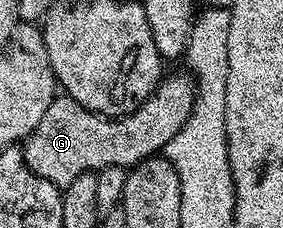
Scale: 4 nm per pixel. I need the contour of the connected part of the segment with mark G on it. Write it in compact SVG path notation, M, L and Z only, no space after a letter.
M166 74L156 89L129 115L106 117L88 111L79 101L55 97L47 113L24 140L25 163L34 175L64 188L77 175L88 175L104 167L131 168L158 154L185 124L193 108L195 83L188 74Z

